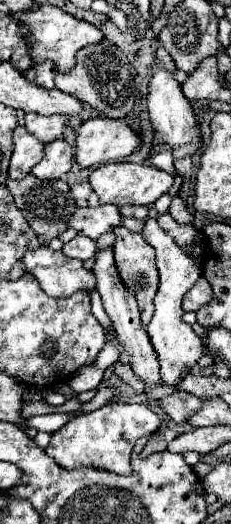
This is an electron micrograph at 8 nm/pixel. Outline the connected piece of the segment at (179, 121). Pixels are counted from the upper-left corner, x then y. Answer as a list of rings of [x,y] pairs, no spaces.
[[[154,61],[154,65],[152,65],[152,77],[150,77],[150,85],[148,85],[148,115],[150,115],[154,129],[164,135],[164,143],[170,149],[194,141],[196,119],[194,119],[192,103],[184,97],[180,83],[172,77],[172,73],[168,69],[164,69],[164,65],[160,65],[158,61]]]

